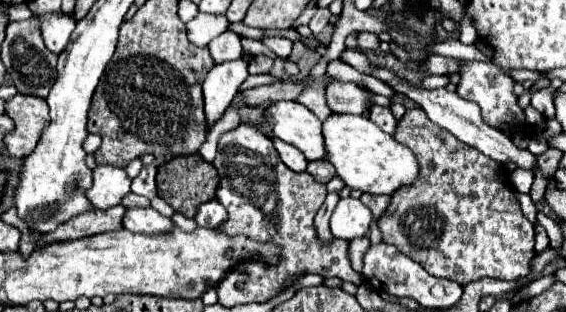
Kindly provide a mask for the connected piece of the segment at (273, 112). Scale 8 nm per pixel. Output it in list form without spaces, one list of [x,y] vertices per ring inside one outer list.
[[[278,100],[266,110],[264,120],[270,124],[272,134],[280,140],[294,144],[306,160],[326,158],[322,122],[310,108],[296,100]]]

